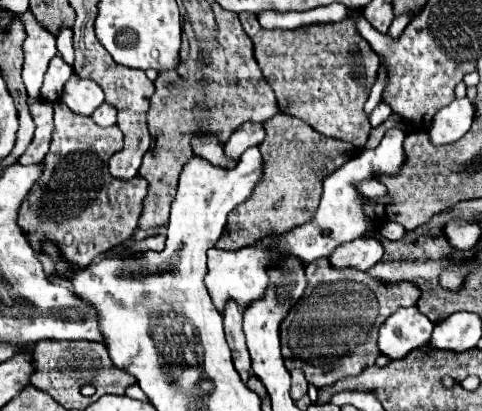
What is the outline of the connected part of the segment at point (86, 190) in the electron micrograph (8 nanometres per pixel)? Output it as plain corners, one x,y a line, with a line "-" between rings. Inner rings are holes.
53,101
53,111
55,111
53,115
55,127
63,129
53,129
51,149
43,159
45,169
41,177
35,181
35,185
29,189
17,211
17,225
27,237
31,249
39,255
39,261
43,263
43,269
49,277
57,277
57,269
41,253
43,241
53,241
61,257
65,257
65,261
69,261
73,269
83,269
97,255
103,255
113,247
119,247
133,235
143,209
143,201
147,197
147,181
141,175
135,175
131,181
121,181
109,175
109,157
123,149
123,133
121,129
117,129
117,125
103,129
91,117
73,113
69,107
65,107
63,101

